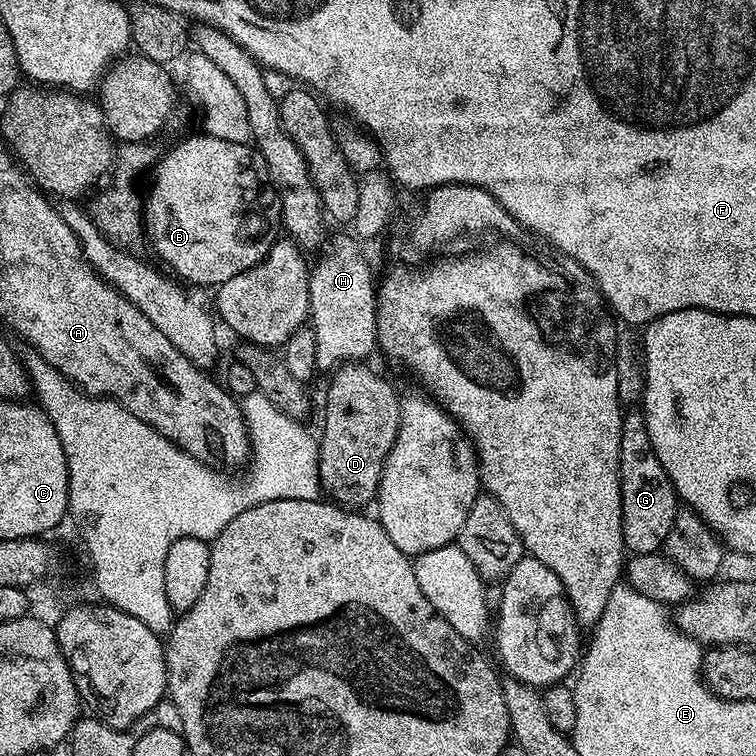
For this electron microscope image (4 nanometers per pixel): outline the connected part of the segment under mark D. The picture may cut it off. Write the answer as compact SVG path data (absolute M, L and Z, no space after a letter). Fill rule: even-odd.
M349 362L335 373L336 376L328 386L328 401L324 404L324 433L319 433L318 443L320 446L320 487L323 495L329 501L335 502L340 506L358 506L354 504L368 504L377 499L380 491L380 479L384 470L390 450L394 446L394 442L398 438L398 430L400 429L400 406L402 403L401 397L396 397L396 392L375 372L372 368L367 368L369 365L364 362Z

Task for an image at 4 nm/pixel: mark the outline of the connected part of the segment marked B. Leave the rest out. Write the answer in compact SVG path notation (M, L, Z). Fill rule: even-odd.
M207 134L199 135L186 137L181 144L174 145L165 156L163 153L157 159L142 211L147 239L152 239L153 250L164 259L169 268L167 271L173 277L181 276L176 278L185 285L219 286L234 278L234 274L252 268L272 249L282 232L281 199L268 175L267 164L255 147L226 142Z

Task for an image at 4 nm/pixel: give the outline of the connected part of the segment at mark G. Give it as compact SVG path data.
M643 411L628 412L622 422L620 443L620 493L622 494L622 538L624 547L635 555L659 553L666 534L676 521L678 497L646 430Z

